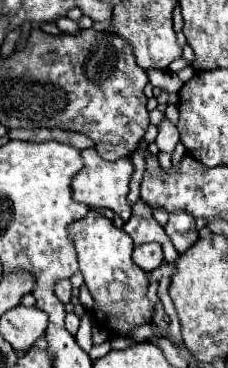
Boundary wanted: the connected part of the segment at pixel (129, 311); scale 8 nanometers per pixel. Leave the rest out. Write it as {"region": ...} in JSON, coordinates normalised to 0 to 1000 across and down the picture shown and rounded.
{"region":[[[386,571],[368,592],[333,598],[298,620],[342,690],[351,739],[412,810],[404,853],[421,880],[500,908],[561,908],[588,886],[658,880],[675,864],[675,832],[640,804],[640,739],[623,739],[579,712],[579,647],[421,571]]]}

